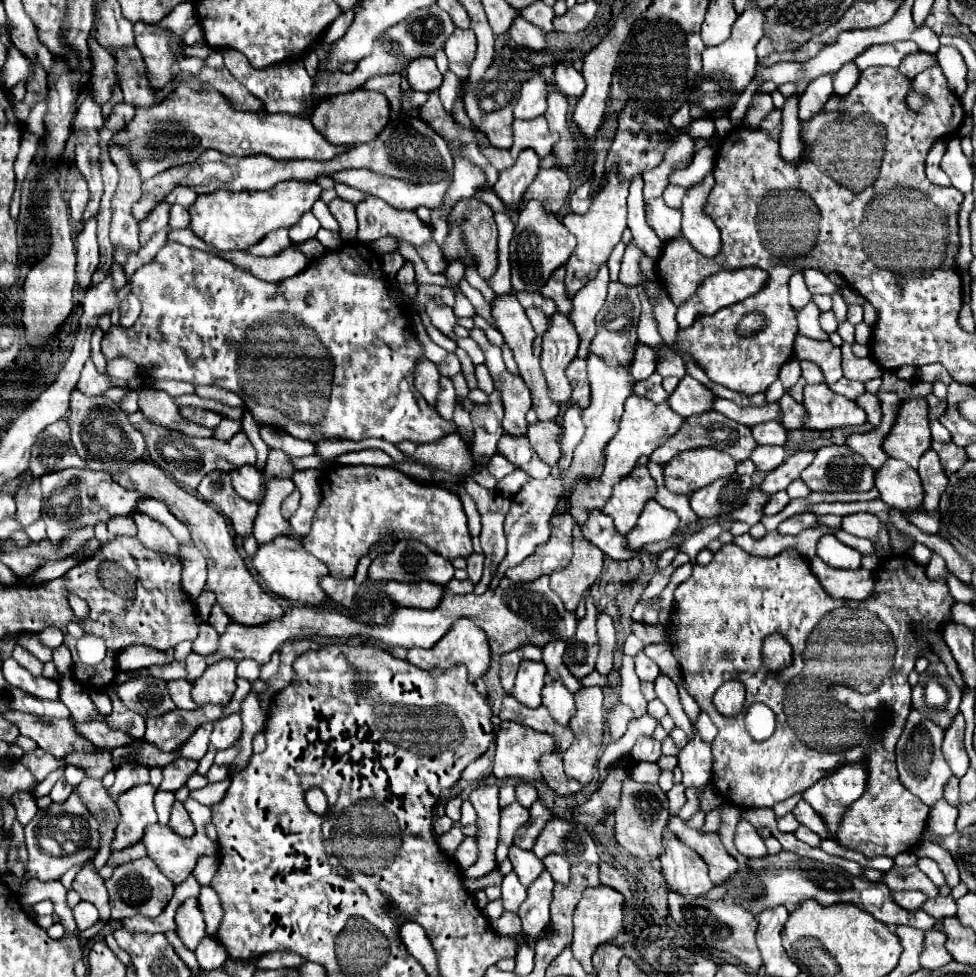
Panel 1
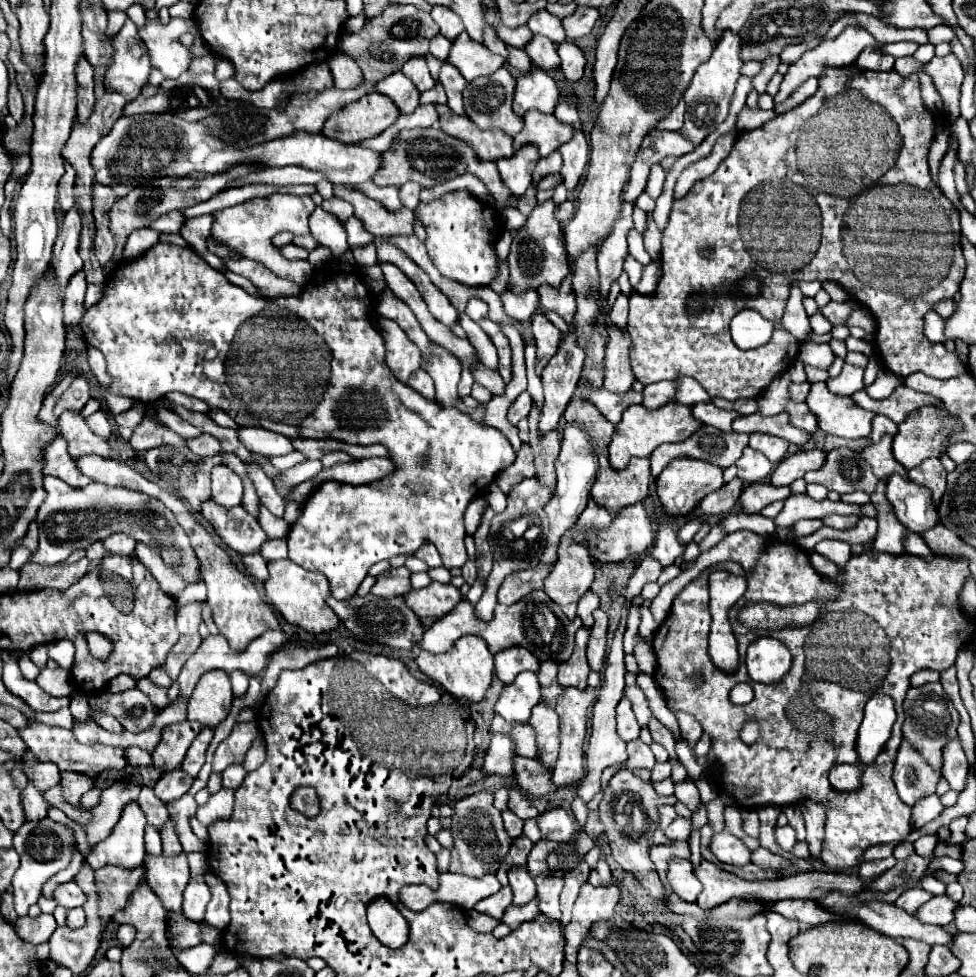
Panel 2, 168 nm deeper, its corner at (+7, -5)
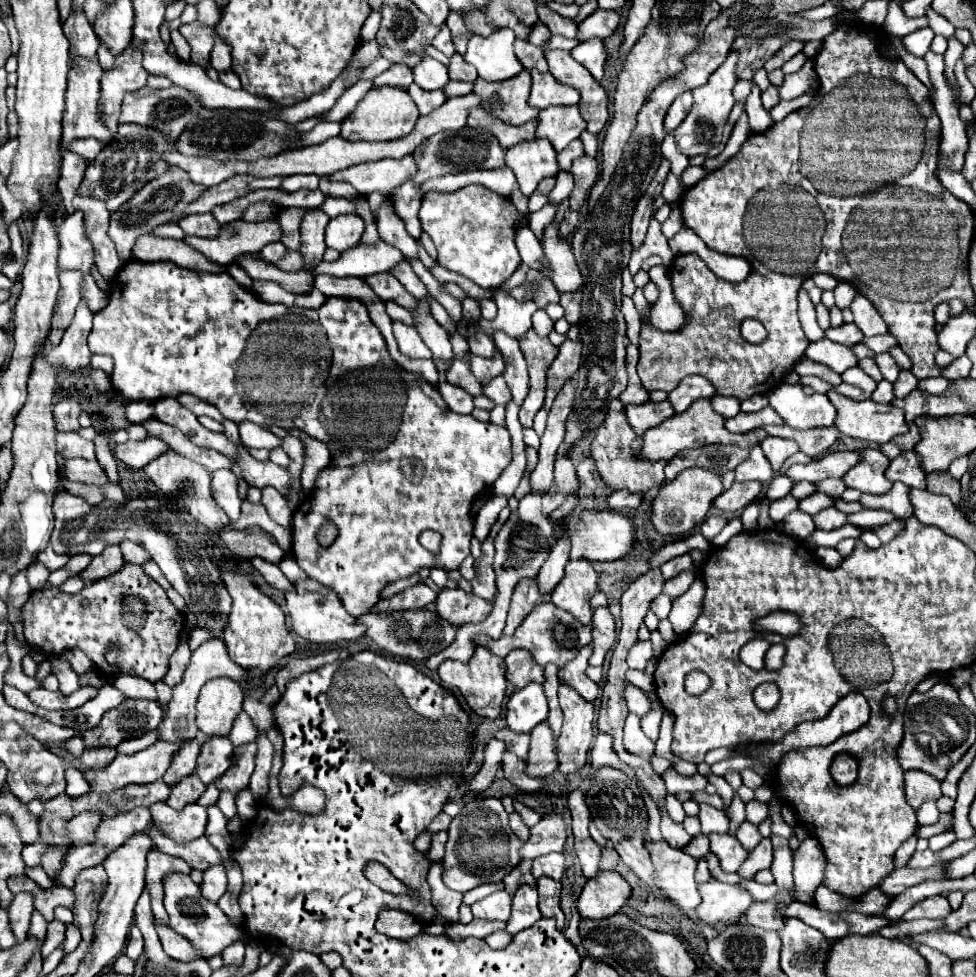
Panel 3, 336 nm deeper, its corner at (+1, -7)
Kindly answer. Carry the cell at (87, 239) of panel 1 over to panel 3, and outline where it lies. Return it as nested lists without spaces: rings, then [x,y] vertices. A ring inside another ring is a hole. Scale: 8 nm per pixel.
[[[81,300],[75,310],[73,322],[63,332],[59,346],[51,348],[49,352],[51,364],[67,370],[81,370],[89,366],[91,352],[87,348],[87,336],[91,332],[91,320],[93,320],[93,312],[87,308],[87,302]]]

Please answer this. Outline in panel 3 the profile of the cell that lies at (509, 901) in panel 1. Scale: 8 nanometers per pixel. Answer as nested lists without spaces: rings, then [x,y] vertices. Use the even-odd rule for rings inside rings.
[[[505,890],[493,892],[491,896],[475,902],[471,906],[475,918],[485,918],[485,920],[507,920],[511,916],[511,900],[513,896],[507,894]]]

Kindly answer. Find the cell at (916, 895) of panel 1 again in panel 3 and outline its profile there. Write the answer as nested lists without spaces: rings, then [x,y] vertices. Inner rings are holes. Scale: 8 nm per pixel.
[[[929,896],[917,904],[913,904],[905,914],[903,920],[913,918],[945,918],[951,912],[951,906],[945,896]]]

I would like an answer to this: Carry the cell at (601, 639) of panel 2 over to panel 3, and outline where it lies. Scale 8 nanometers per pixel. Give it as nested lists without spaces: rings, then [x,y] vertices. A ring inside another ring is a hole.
[[[597,608],[593,614],[593,656],[589,658],[591,666],[603,666],[607,652],[615,644],[615,620],[609,608]]]

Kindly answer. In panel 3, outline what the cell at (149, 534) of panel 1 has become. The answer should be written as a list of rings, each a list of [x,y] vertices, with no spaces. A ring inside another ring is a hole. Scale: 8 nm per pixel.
[[[147,560],[145,564],[143,564],[143,570],[147,572],[147,576],[151,576],[161,588],[165,588],[165,590],[169,590],[171,588],[171,582],[163,576],[163,572],[159,570],[159,566],[153,562],[153,560]]]

